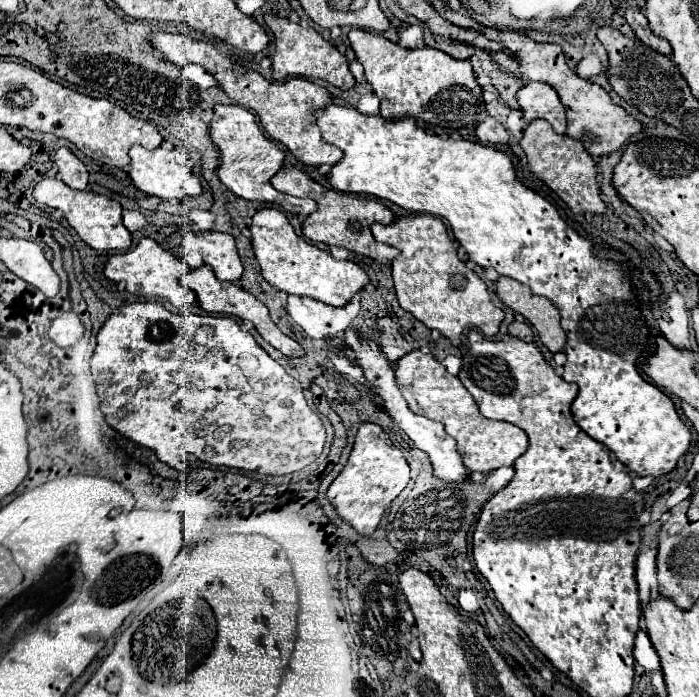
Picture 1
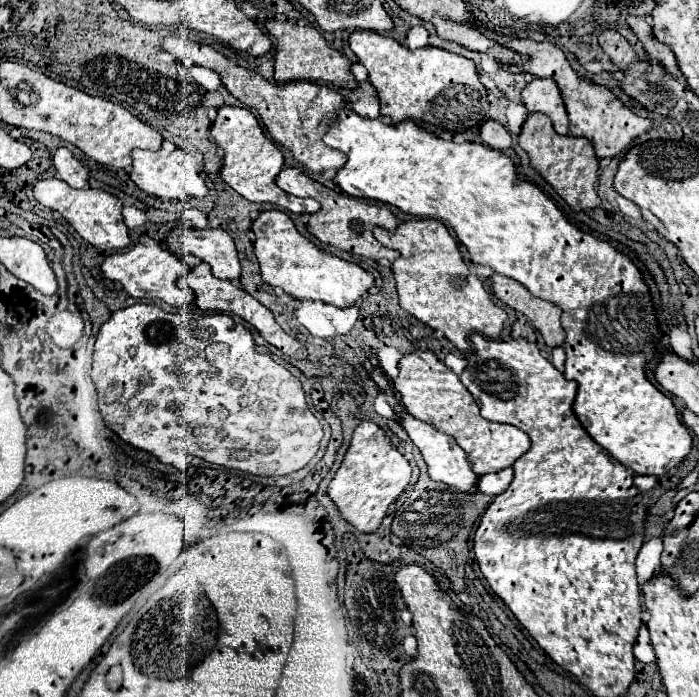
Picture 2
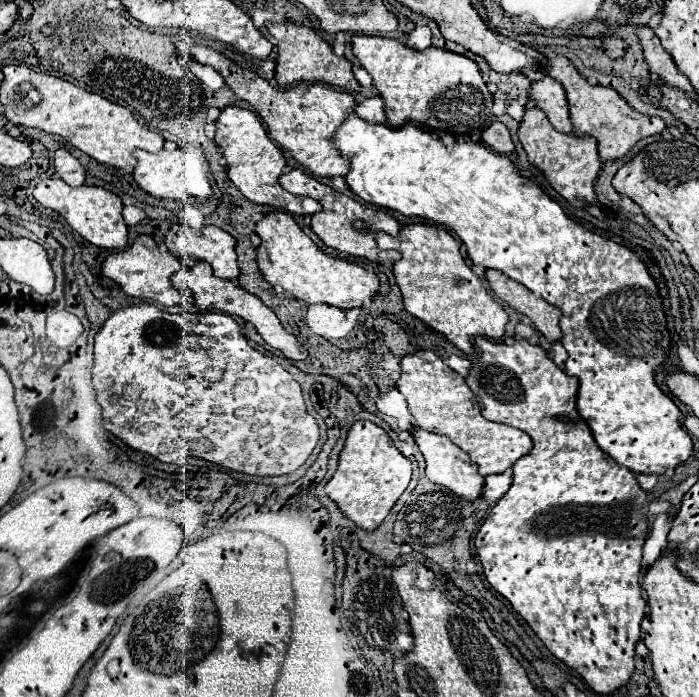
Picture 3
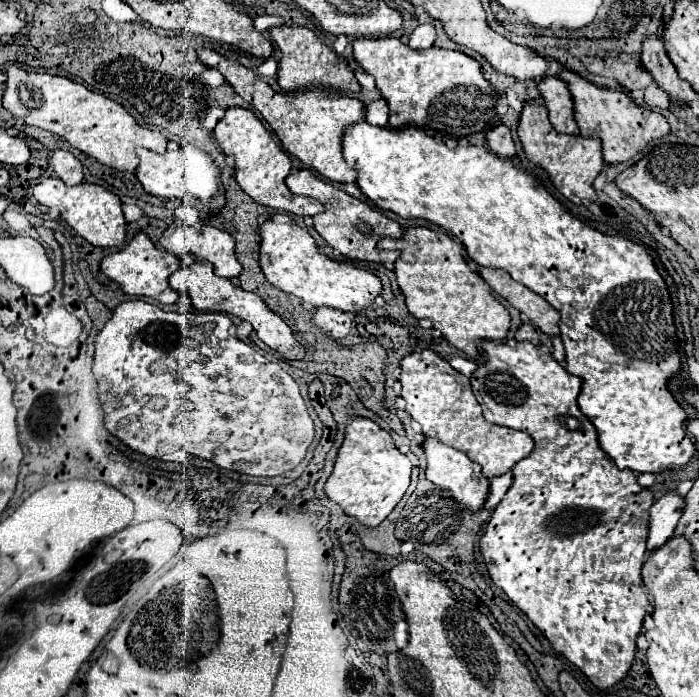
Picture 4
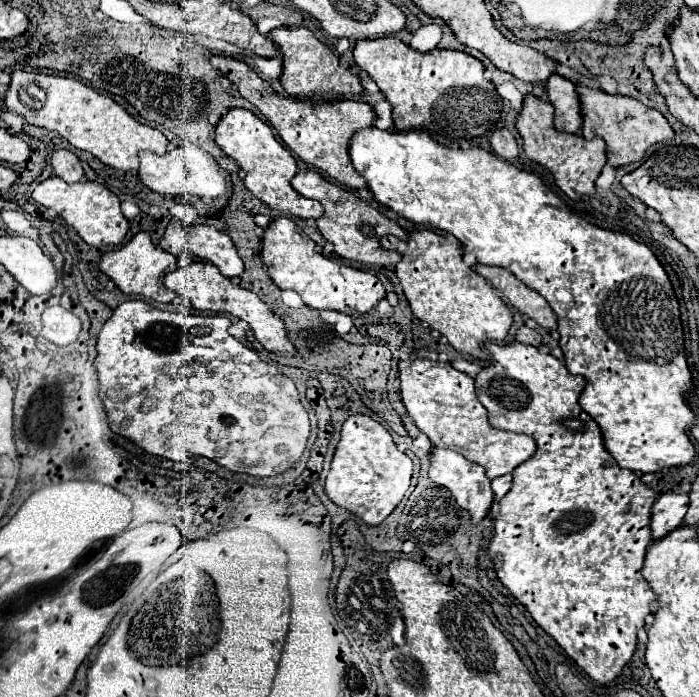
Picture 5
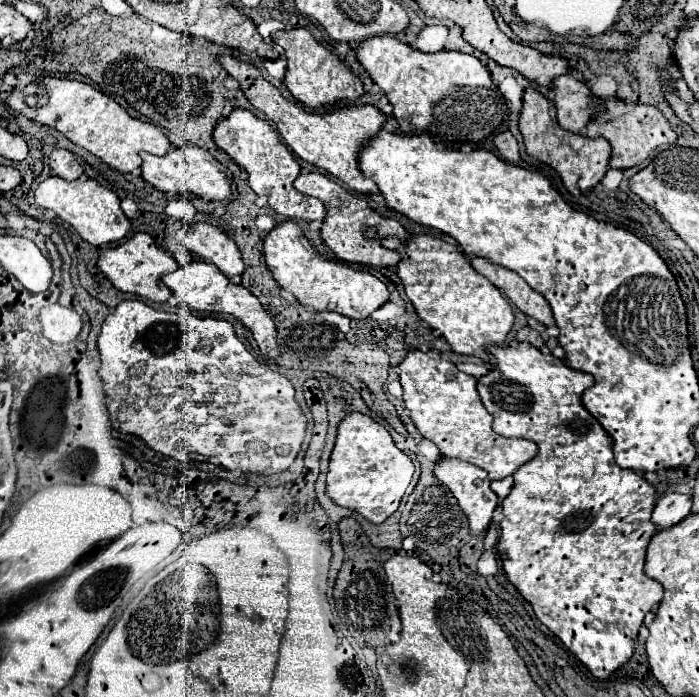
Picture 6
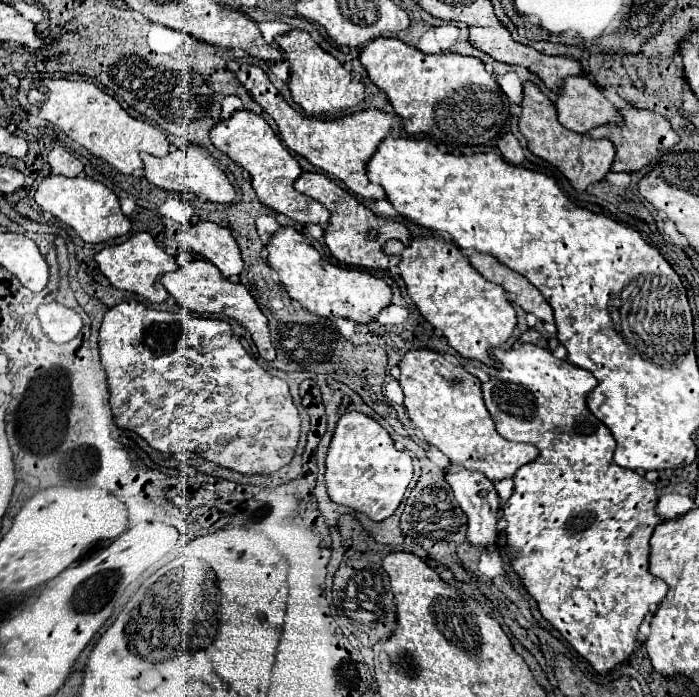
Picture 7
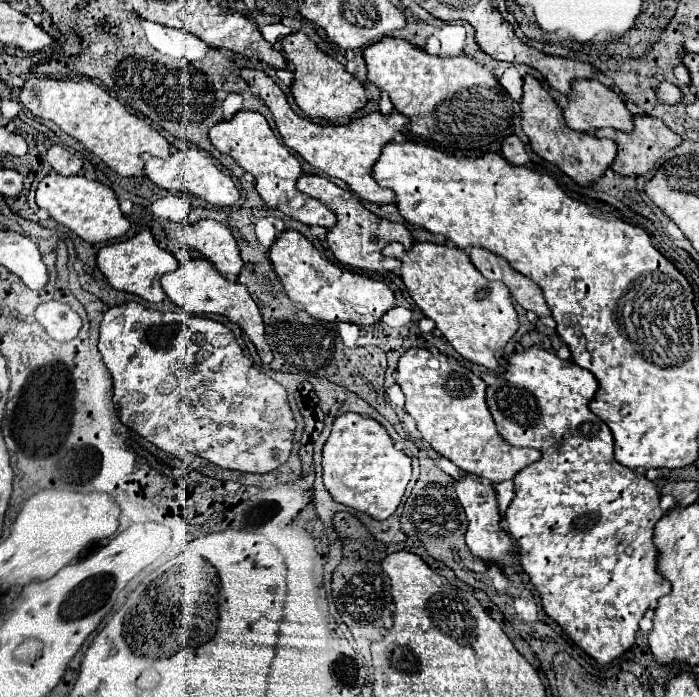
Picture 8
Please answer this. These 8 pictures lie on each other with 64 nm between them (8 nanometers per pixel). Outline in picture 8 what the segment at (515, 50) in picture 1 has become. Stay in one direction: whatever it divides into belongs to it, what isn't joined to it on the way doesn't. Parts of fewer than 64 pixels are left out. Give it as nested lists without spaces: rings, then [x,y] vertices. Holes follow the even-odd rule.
[[[634,116],[634,132],[620,132],[614,128],[600,128],[596,130],[598,138],[610,138],[618,146],[618,154],[612,162],[612,170],[620,176],[642,176],[650,172],[660,158],[664,158],[670,150],[674,150],[682,138],[674,134],[662,120],[652,118],[652,116]]]

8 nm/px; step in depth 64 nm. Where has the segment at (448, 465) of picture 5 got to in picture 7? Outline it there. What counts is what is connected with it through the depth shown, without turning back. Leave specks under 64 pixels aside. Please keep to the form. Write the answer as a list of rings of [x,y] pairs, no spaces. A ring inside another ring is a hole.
[[[450,466],[450,470],[446,472],[446,480],[456,496],[456,500],[460,502],[460,508],[464,510],[464,514],[468,516],[468,542],[478,548],[478,550],[488,550],[490,546],[498,546],[498,510],[500,510],[500,502],[498,502],[498,492],[494,490],[494,484],[480,472],[470,472],[462,466]]]

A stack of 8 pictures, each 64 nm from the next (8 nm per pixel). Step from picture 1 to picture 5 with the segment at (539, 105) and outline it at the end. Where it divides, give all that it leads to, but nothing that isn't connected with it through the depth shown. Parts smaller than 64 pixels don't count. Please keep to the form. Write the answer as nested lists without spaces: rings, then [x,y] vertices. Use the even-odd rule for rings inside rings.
[[[554,74],[546,82],[546,92],[550,96],[550,102],[554,104],[554,126],[558,130],[566,132],[580,132],[582,128],[582,104],[576,90],[576,84],[560,74]]]

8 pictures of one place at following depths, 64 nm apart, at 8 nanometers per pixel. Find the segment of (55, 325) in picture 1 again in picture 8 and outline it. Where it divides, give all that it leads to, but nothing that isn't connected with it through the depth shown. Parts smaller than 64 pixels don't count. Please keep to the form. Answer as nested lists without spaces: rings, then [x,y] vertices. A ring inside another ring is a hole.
[[[50,300],[46,304],[40,304],[36,308],[36,320],[42,324],[42,328],[58,342],[68,342],[78,336],[78,330],[82,326],[80,316],[64,302]]]

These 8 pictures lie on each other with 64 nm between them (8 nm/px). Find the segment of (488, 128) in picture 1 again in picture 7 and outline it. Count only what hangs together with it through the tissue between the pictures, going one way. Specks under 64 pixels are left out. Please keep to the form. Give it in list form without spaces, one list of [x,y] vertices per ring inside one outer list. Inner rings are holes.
[[[504,134],[498,142],[498,150],[510,164],[522,164],[524,162],[524,150],[514,134]]]

